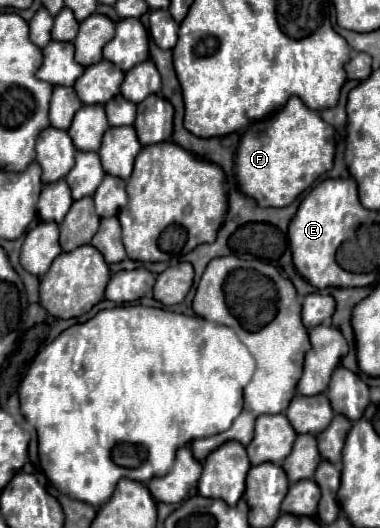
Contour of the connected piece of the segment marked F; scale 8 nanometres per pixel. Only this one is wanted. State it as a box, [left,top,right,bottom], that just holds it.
[236,97,334,207]

